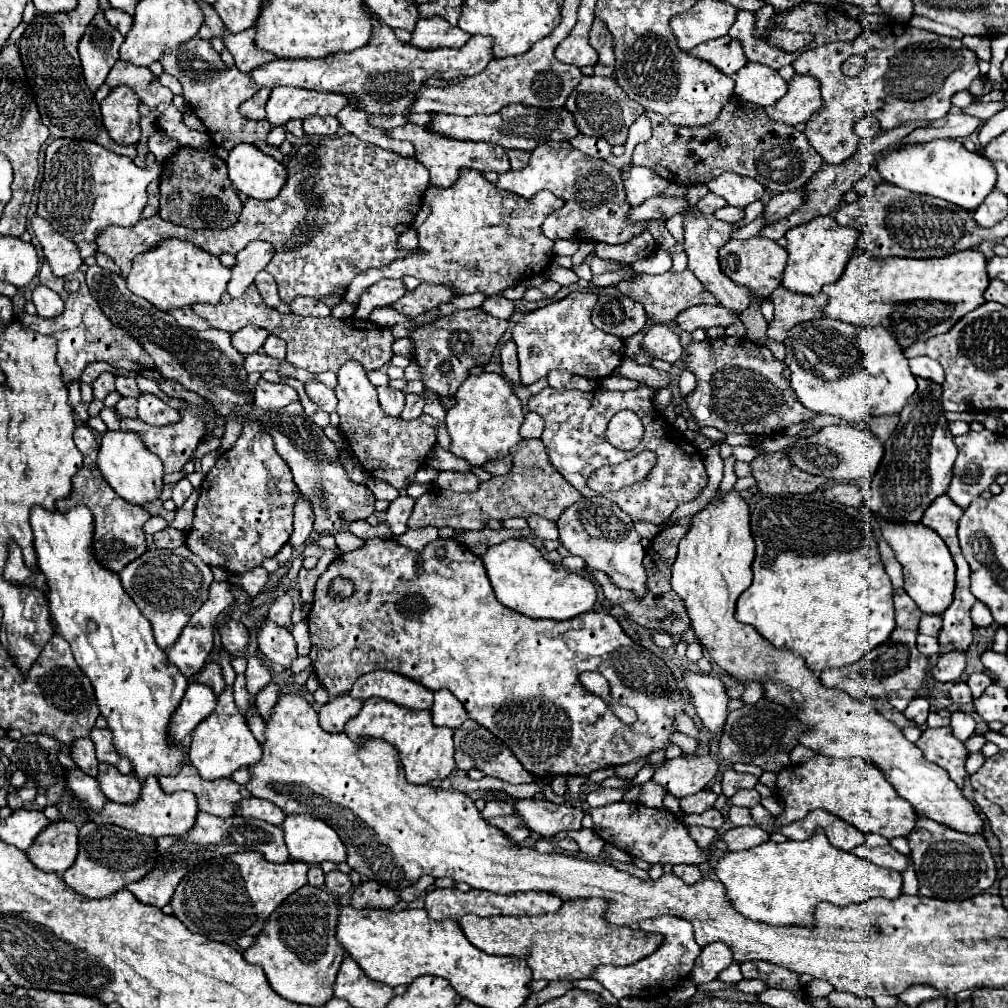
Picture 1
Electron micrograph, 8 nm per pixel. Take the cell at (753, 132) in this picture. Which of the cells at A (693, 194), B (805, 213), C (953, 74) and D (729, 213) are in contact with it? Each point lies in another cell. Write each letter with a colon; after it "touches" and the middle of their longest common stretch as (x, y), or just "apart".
A: touches (696, 183)
B: touches (814, 175)
C: touches (813, 146)
D: apart

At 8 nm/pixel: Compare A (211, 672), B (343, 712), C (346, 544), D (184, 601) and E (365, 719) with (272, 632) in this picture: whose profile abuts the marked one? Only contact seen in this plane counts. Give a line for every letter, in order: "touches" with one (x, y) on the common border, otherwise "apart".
A: apart
B: apart
C: apart
D: apart
E: apart

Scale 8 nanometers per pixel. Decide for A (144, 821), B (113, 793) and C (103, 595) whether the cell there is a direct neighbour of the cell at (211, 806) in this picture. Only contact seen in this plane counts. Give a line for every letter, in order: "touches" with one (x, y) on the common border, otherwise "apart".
A: touches (180, 790)
B: apart
C: touches (173, 775)

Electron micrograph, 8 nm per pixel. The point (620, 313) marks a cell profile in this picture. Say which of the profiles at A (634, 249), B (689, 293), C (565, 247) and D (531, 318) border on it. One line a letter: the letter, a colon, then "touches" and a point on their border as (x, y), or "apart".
A: apart
B: touches (636, 301)
C: apart
D: touches (598, 327)

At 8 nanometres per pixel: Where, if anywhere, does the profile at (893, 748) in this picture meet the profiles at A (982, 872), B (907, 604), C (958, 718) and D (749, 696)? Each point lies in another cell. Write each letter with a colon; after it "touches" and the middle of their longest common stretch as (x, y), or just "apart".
A: touches (950, 828)
B: touches (840, 692)
C: apart
D: touches (761, 683)

